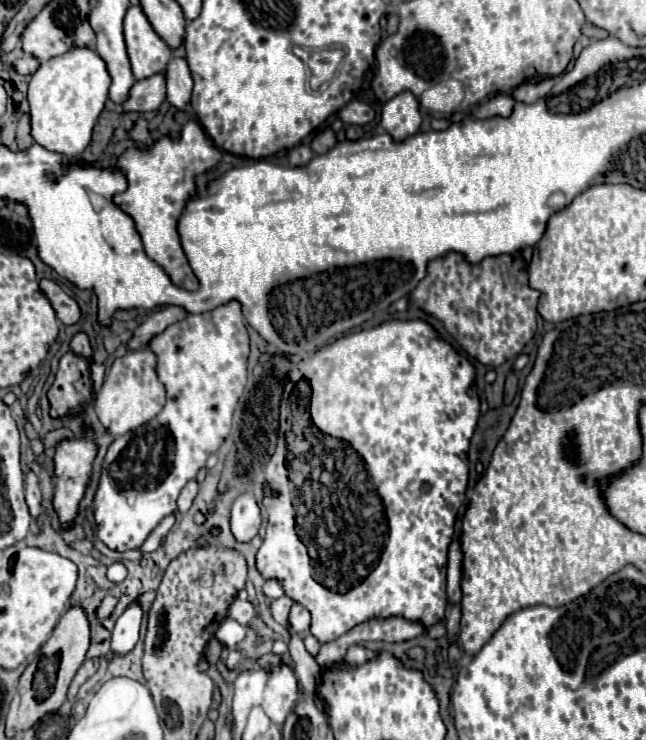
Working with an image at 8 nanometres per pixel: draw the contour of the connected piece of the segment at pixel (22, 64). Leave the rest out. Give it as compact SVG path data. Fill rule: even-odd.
M23 56L23 58L15 60L15 62L13 62L13 66L17 68L17 72L19 72L19 74L29 76L29 74L33 74L33 72L39 68L39 62L37 62L37 58L33 58L33 56Z

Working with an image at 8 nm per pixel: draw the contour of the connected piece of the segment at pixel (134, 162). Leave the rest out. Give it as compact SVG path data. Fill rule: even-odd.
M189 120L179 134L179 140L155 140L151 146L127 148L115 162L115 170L127 178L127 190L113 196L113 202L133 218L135 228L141 236L145 254L161 266L173 284L185 290L197 290L199 280L193 274L185 252L179 242L177 222L189 198L197 194L195 176L213 170L221 160L221 150L203 132L203 128Z

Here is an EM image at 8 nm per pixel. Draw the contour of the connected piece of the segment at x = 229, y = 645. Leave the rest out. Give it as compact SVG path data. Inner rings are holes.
M223 620L221 626L217 628L215 632L215 638L227 648L227 650L233 650L243 638L245 638L245 626L241 626L239 622L233 622L233 620Z

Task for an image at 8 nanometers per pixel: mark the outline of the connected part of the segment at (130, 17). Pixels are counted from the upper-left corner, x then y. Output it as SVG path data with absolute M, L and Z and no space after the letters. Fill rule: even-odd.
M131 6L127 10L123 34L135 80L143 80L165 70L171 60L171 48L157 36L141 6Z

